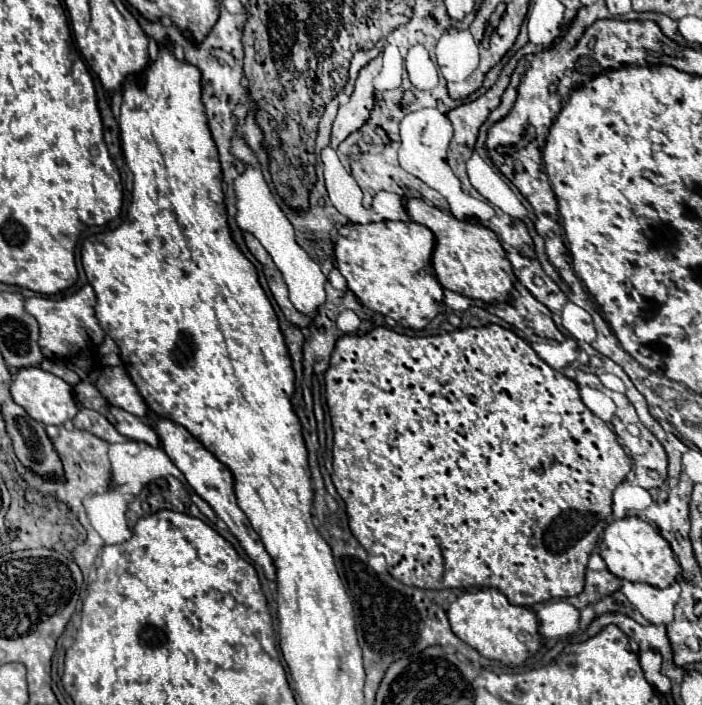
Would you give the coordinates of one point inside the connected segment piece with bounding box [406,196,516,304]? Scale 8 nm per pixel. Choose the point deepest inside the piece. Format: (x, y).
(468, 258)

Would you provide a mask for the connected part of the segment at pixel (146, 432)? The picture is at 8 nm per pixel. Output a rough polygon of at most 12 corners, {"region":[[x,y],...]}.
{"region":[[110,404],[108,422],[132,440],[162,448],[158,434],[134,414]]}

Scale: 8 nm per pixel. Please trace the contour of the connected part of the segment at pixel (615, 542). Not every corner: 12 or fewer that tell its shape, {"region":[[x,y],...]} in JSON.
{"region":[[638,516],[606,526],[614,576],[658,588],[682,572],[670,544]]}

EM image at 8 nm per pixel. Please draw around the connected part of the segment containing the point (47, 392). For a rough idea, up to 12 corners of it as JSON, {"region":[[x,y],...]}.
{"region":[[20,368],[10,394],[34,420],[60,426],[78,412],[72,386]]}

